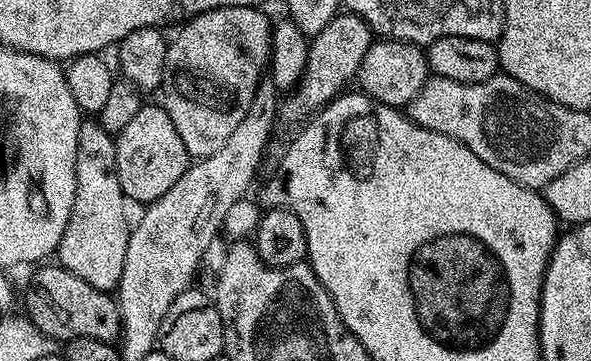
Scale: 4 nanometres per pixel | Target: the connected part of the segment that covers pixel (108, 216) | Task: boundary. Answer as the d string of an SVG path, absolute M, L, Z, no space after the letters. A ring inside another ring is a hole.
M85 118L78 129L74 209L70 209L70 221L62 233L58 263L99 291L115 292L122 277L130 232L124 206L126 200L116 176L116 140L95 118Z

